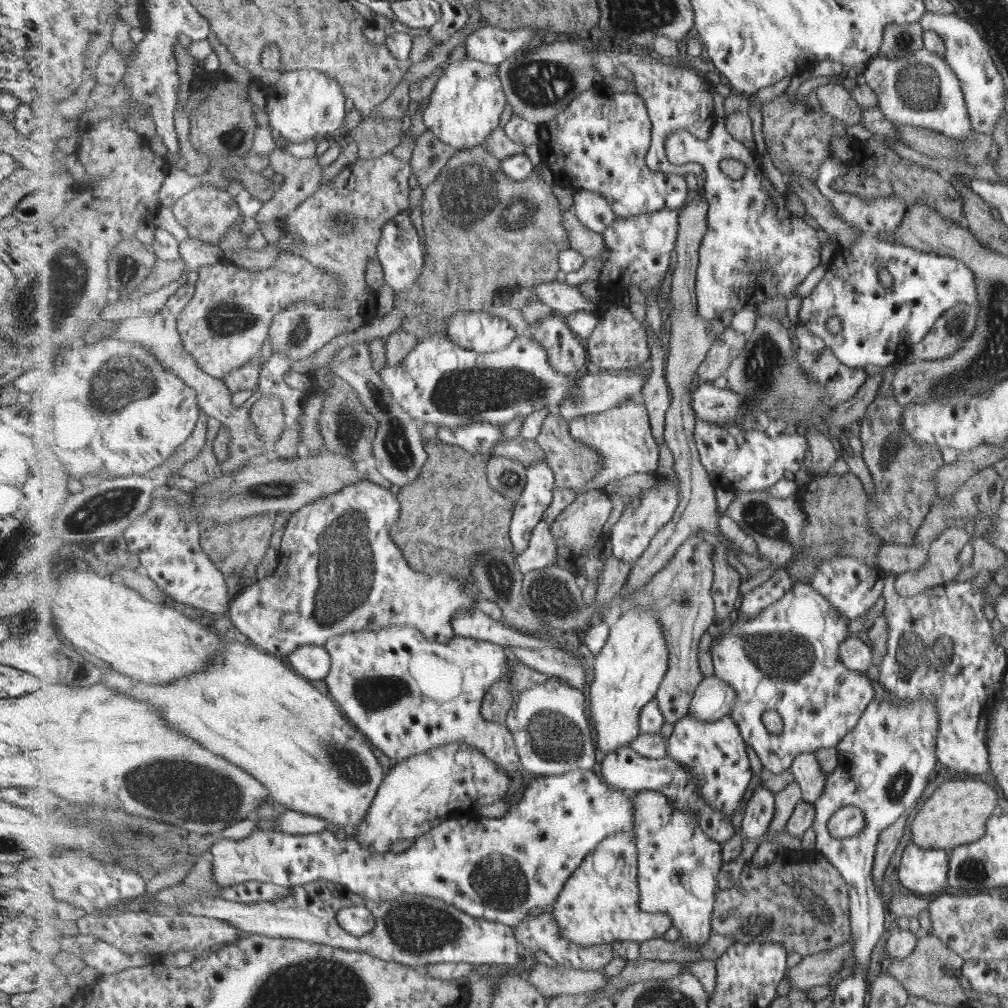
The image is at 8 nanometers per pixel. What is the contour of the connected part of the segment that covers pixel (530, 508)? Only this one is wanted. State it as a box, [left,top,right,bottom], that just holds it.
[511,461,555,554]

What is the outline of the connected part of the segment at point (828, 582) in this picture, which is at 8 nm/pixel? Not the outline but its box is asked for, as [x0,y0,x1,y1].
[811,556,883,621]

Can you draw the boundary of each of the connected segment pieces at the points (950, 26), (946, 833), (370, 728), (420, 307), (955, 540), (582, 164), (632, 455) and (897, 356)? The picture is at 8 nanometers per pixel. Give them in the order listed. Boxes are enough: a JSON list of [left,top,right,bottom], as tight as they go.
[[918,11,1005,136],[910,780,997,850],[324,626,523,772],[395,147,570,340],[895,525,971,598],[539,82,690,217],[570,397,659,489],[797,157,975,369]]

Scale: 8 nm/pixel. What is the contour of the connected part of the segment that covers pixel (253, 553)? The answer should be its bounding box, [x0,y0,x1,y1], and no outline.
[202,513,274,604]

